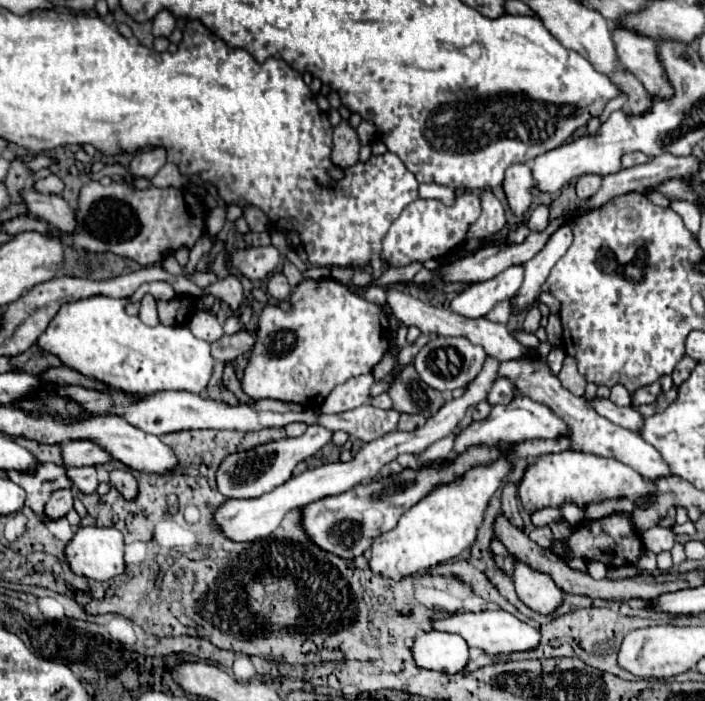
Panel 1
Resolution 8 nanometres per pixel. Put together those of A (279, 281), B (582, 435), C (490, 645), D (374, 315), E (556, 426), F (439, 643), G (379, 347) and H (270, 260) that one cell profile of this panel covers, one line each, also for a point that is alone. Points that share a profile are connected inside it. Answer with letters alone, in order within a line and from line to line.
A
B
C
D G
E
F
H

